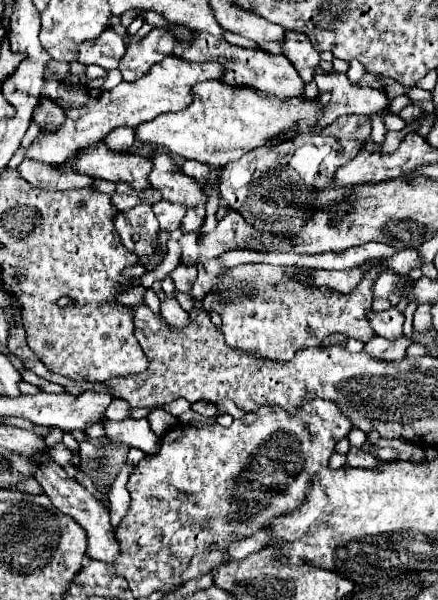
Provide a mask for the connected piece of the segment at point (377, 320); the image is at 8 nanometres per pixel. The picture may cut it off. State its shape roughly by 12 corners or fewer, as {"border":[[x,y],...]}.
{"border":[[395,306],[371,310],[375,334],[395,340],[403,336],[403,314]]}

